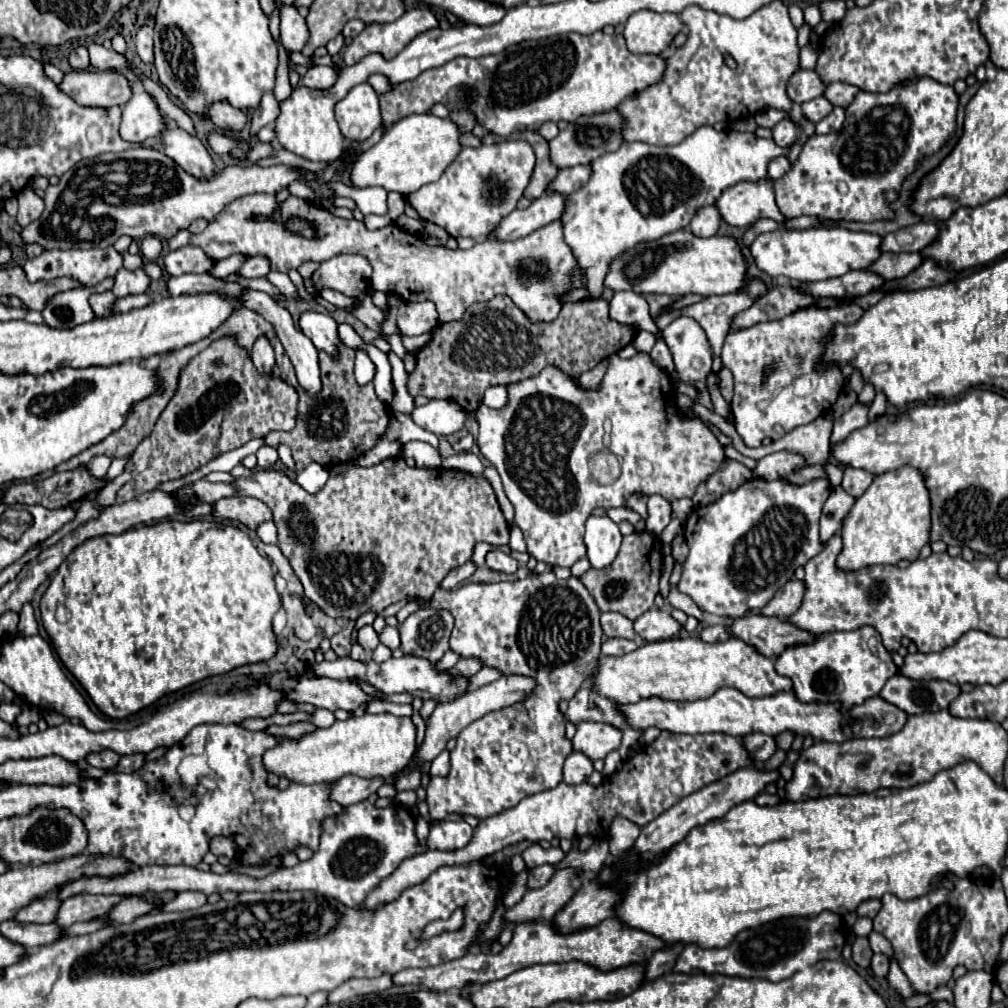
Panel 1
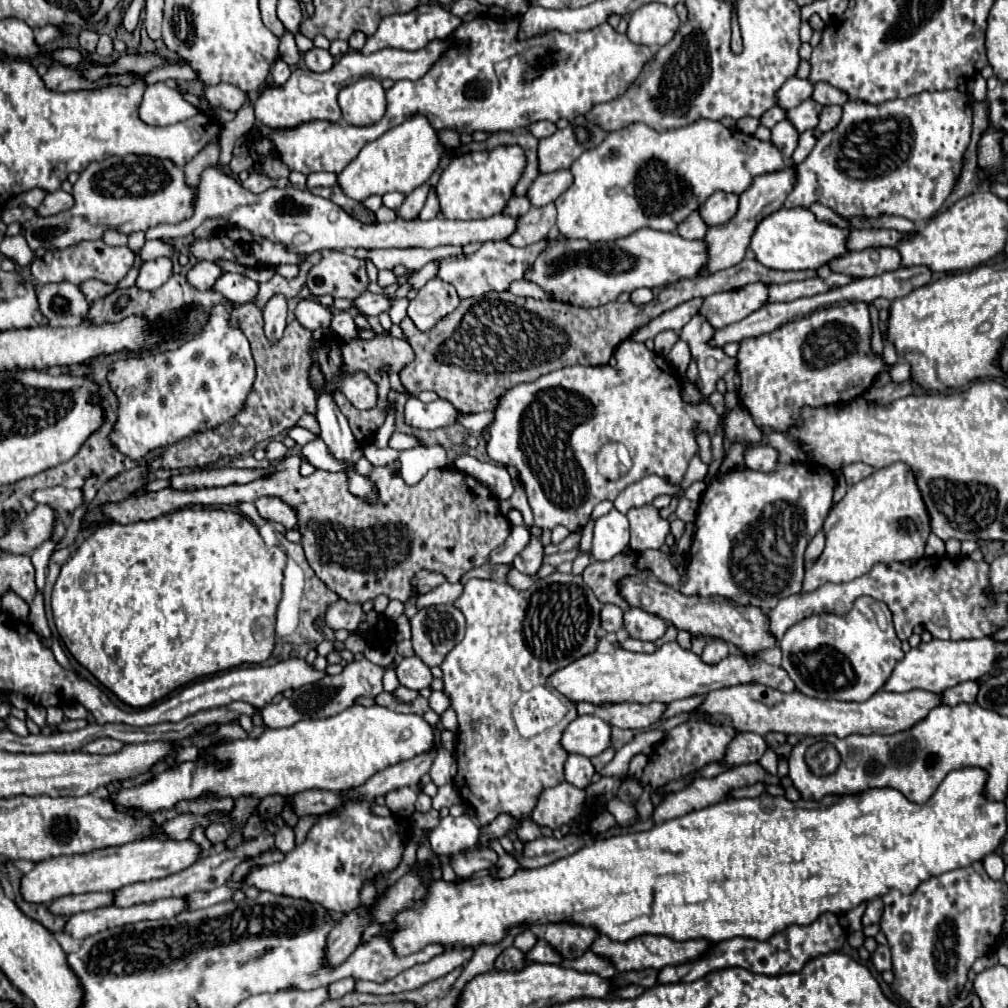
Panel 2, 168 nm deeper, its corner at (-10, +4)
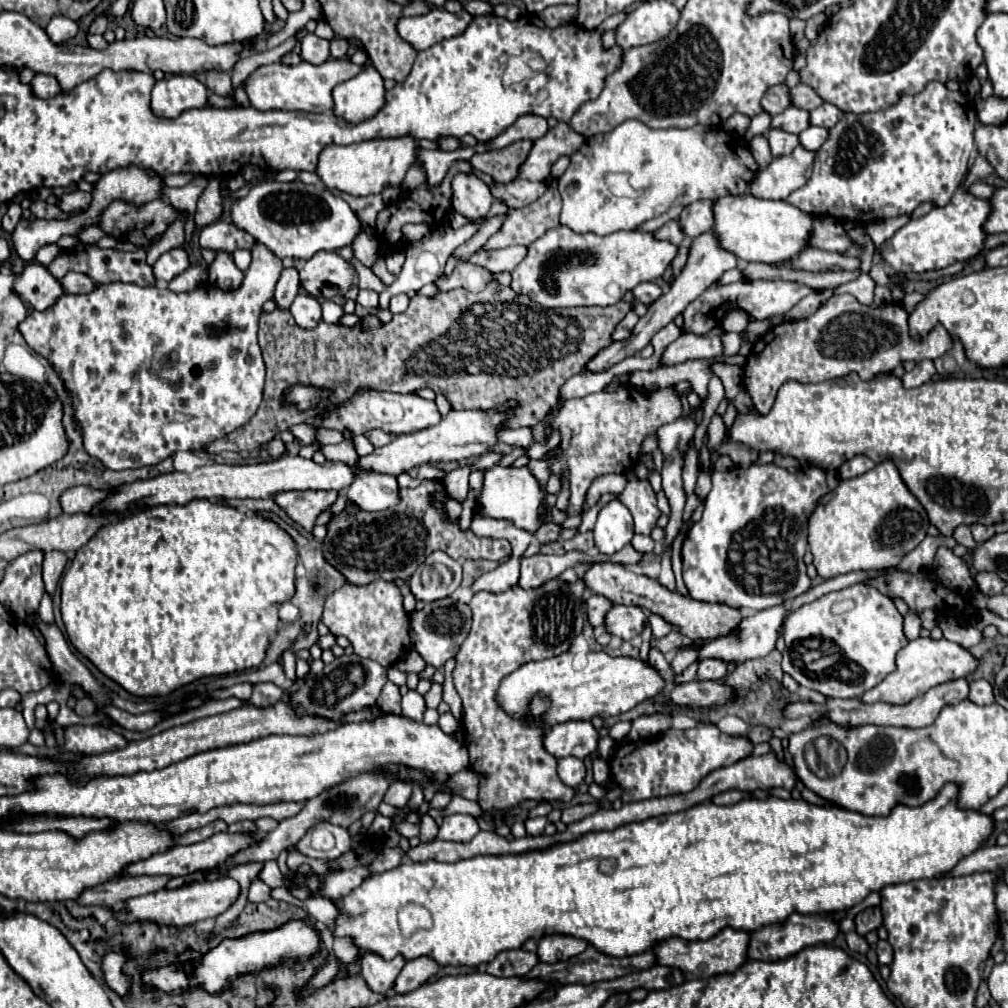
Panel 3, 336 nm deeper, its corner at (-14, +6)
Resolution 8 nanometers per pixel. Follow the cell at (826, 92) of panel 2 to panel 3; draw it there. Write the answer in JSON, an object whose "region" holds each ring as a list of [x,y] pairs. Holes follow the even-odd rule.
{"region":[[[800,83],[794,87],[794,105],[800,109],[806,109],[806,111],[812,111],[812,109],[824,105],[824,99],[810,85]]]}

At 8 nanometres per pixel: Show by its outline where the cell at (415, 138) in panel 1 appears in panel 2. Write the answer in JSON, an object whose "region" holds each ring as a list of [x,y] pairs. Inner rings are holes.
{"region":[[[414,115],[414,119],[408,119],[406,123],[386,131],[382,139],[366,143],[358,157],[352,159],[336,175],[336,181],[342,193],[354,201],[364,201],[370,195],[384,195],[390,191],[400,191],[408,195],[428,181],[428,177],[436,171],[440,155],[444,151],[446,149],[438,143],[436,131],[430,127],[428,119],[424,115]]]}

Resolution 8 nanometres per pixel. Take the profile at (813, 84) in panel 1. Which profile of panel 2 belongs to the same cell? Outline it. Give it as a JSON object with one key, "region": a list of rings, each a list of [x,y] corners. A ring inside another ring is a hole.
{"region":[[[790,77],[784,85],[782,91],[778,91],[778,107],[782,109],[792,109],[798,103],[810,99],[812,95],[812,83],[806,79],[798,79],[798,77]]]}

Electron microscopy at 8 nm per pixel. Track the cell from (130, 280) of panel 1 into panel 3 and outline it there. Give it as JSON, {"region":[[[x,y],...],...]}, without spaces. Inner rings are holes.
{"region":[[[170,249],[154,263],[154,277],[156,281],[172,281],[176,275],[190,267],[188,253],[184,249]]]}

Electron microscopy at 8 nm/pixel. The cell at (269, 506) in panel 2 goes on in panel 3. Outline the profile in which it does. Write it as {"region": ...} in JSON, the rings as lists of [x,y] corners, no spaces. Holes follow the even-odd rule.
{"region":[[[282,491],[274,495],[274,501],[286,511],[286,515],[302,525],[306,531],[312,531],[314,519],[328,505],[338,499],[338,491]]]}

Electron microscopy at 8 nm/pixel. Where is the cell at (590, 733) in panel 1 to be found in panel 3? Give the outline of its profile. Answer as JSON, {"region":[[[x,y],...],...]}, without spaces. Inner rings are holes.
{"region":[[[566,721],[550,729],[544,747],[558,759],[568,755],[584,759],[598,749],[598,737],[598,729],[590,721]]]}

